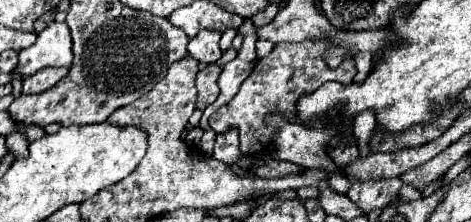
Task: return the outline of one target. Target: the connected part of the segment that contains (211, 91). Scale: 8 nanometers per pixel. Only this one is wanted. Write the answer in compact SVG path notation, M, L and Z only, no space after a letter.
M206 65L202 67L202 71L198 71L198 79L196 79L196 87L198 87L198 103L196 109L204 111L210 103L216 101L218 97L218 77L222 73L222 65Z

